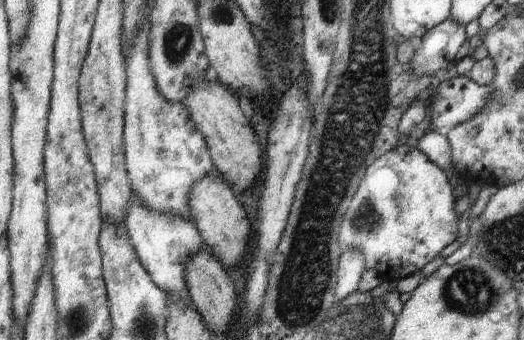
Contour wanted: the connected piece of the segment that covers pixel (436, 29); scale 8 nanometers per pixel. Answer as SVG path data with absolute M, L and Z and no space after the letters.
M452 18L433 26L416 41L414 56L409 62L412 74L431 76L438 70L446 69L464 40L464 26Z

